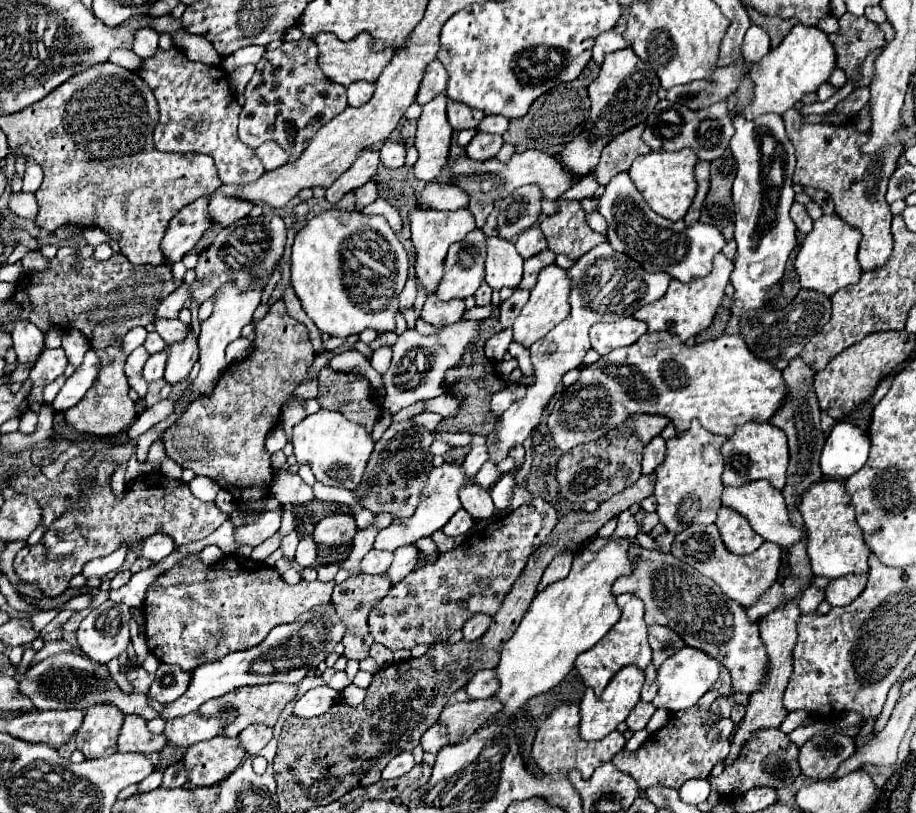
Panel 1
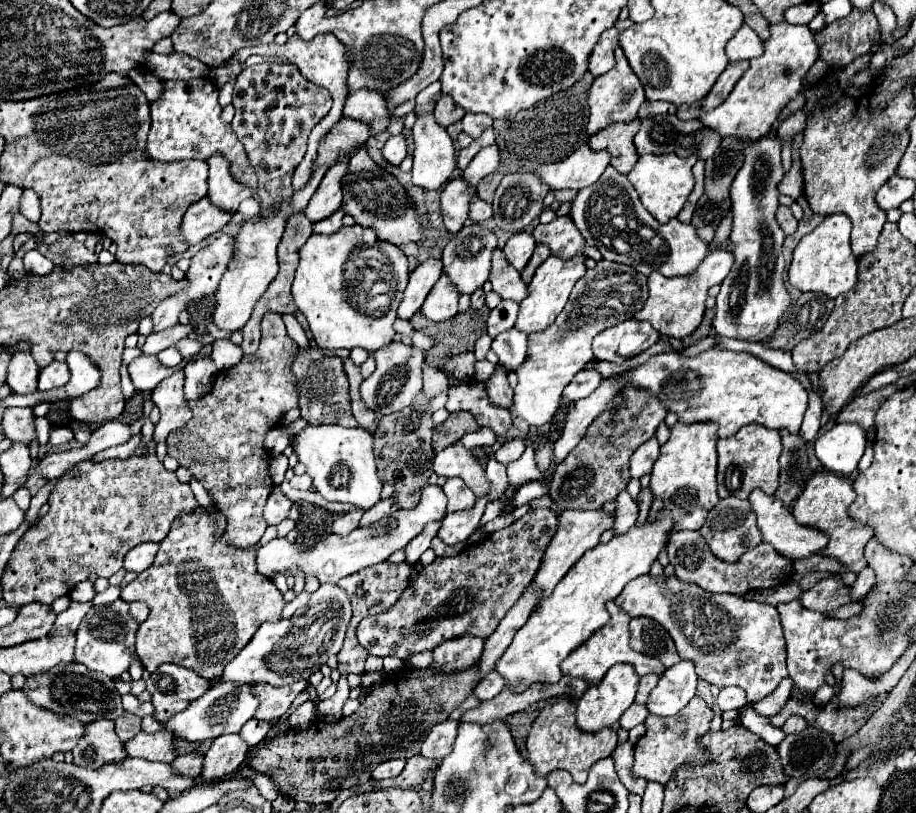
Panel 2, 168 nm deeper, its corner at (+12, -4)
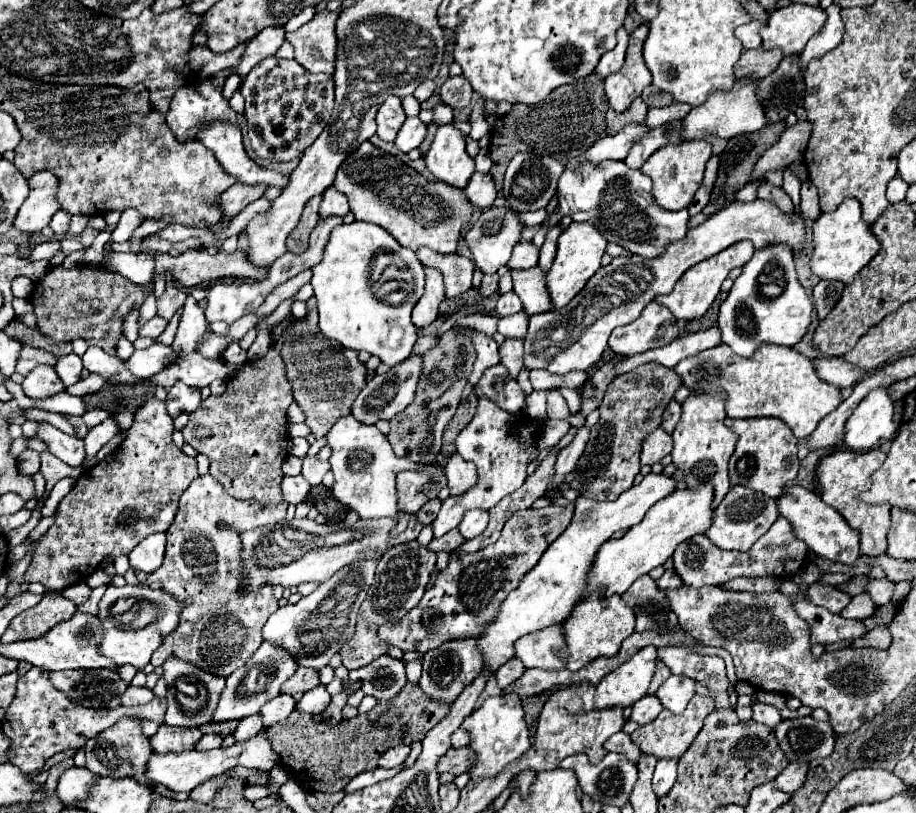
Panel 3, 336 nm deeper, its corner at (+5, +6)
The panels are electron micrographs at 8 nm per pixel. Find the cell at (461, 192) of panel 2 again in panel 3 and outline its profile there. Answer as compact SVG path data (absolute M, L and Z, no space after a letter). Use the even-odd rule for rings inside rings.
M476 172L470 180L470 184L464 188L466 196L470 202L478 208L490 208L492 202L496 200L496 186L490 174L480 174Z

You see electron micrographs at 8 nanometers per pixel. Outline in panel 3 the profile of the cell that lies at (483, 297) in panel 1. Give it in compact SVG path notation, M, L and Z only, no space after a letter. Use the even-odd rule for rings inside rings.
M484 274L482 286L480 286L480 294L482 296L492 296L498 290L498 280L500 280L498 274Z

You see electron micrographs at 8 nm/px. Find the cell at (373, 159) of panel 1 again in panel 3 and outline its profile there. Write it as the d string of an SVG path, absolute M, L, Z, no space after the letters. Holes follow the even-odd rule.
M330 188L322 194L322 204L320 204L320 218L326 220L330 216L346 216L350 212L346 196L342 196L336 188Z

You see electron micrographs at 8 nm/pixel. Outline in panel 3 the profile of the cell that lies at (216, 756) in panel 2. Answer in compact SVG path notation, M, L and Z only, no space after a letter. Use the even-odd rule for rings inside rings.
M260 714L248 716L248 718L240 720L240 724L238 724L236 732L234 732L234 738L236 738L236 742L248 740L248 738L256 736L256 734L258 734L262 728L264 728L264 726L262 726L262 718L260 718Z

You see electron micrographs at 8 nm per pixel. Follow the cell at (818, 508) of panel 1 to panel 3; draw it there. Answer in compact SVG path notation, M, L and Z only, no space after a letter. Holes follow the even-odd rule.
M872 448L870 452L854 452L854 450L836 450L822 458L822 462L816 468L816 478L822 488L820 496L822 500L838 510L844 520L860 532L860 552L866 556L878 556L884 554L888 548L888 528L890 528L890 504L866 504L860 500L860 494L872 488L872 474L882 466L886 460L886 454L878 448Z

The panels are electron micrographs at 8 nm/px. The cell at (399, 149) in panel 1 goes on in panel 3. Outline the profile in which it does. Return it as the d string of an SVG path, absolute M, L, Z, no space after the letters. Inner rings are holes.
M406 118L406 122L400 128L394 144L402 152L410 152L410 150L418 148L424 138L426 138L426 124L420 118Z

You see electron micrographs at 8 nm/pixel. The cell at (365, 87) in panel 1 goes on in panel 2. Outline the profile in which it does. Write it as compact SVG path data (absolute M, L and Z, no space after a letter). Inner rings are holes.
M357 90L345 98L343 116L359 118L361 122L371 122L375 126L375 134L383 132L389 124L383 98L377 90Z

